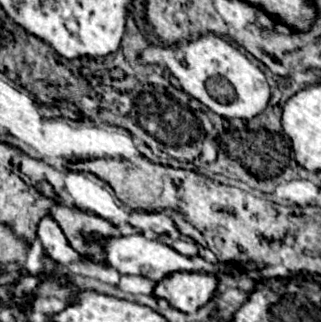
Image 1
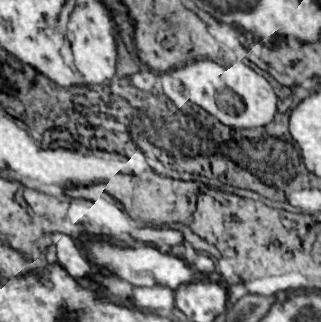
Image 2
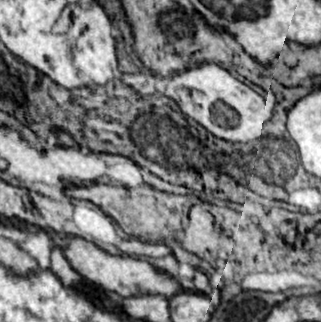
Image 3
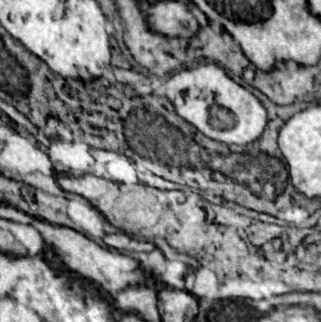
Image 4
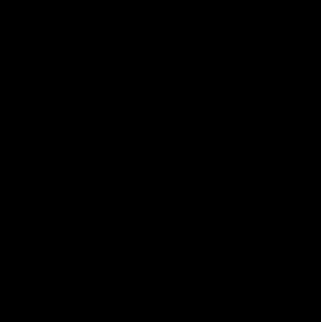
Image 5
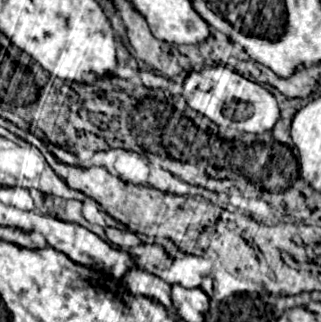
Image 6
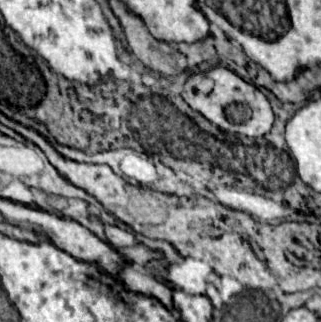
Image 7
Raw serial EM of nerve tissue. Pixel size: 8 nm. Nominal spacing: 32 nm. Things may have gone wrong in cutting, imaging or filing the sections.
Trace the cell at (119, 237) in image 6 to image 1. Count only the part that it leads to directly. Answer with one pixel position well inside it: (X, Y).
(147, 224)

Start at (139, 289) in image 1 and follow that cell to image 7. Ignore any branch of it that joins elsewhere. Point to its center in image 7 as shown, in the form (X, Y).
(143, 284)

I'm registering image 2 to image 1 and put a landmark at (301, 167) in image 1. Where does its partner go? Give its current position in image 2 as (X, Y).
(311, 173)

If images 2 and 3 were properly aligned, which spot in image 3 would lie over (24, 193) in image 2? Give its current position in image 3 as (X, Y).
(27, 194)

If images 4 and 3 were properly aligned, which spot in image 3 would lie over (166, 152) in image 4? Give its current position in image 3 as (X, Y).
(174, 153)

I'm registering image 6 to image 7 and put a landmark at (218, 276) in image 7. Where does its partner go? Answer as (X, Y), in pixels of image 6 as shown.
(215, 274)

